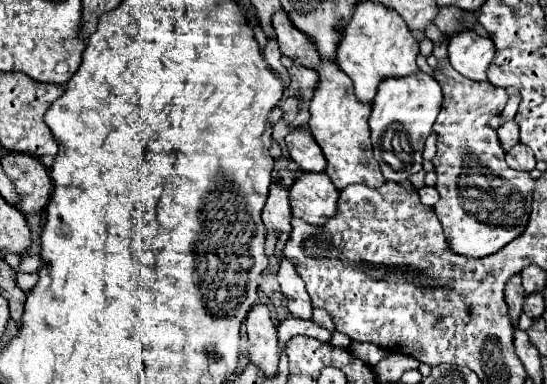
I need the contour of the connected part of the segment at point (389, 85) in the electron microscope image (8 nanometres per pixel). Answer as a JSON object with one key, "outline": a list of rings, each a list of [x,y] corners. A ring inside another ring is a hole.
{"outline":[[[414,73],[400,79],[384,79],[378,95],[372,101],[370,131],[374,157],[386,181],[406,181],[410,175],[422,171],[422,149],[432,125],[442,109],[442,89],[438,81],[426,73]]]}

